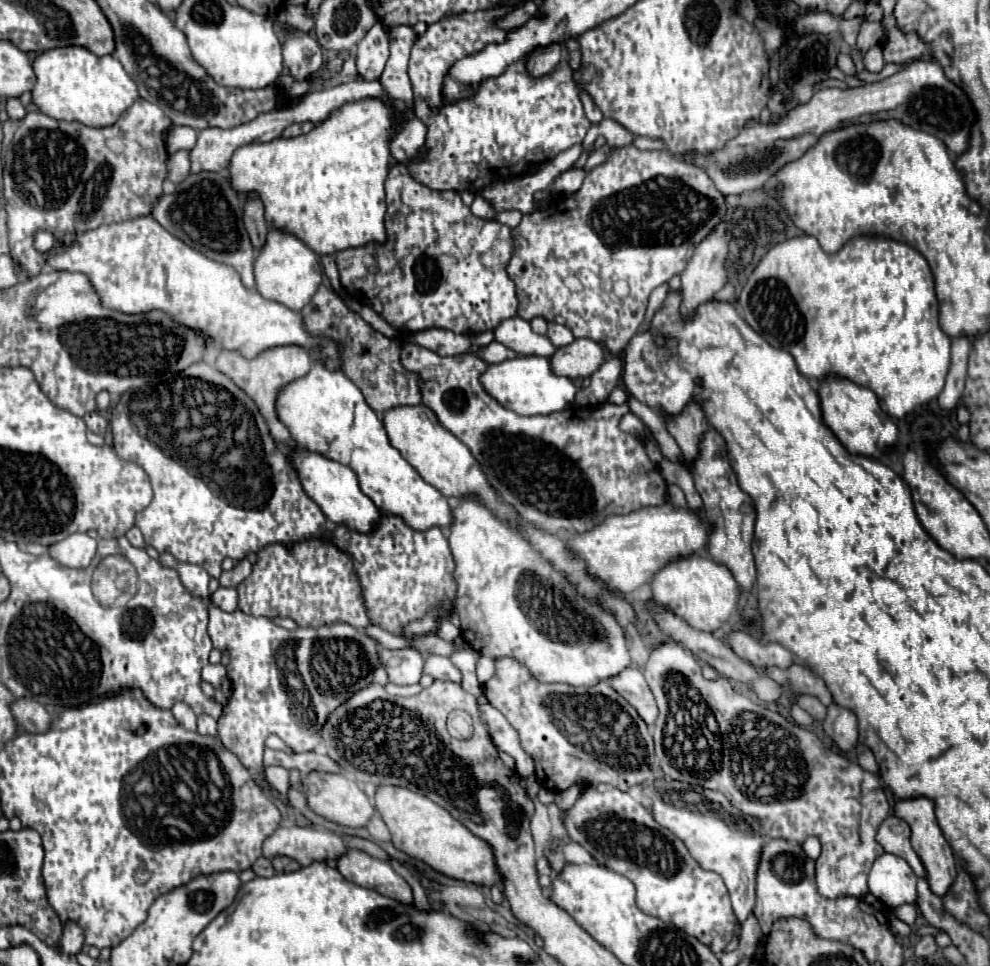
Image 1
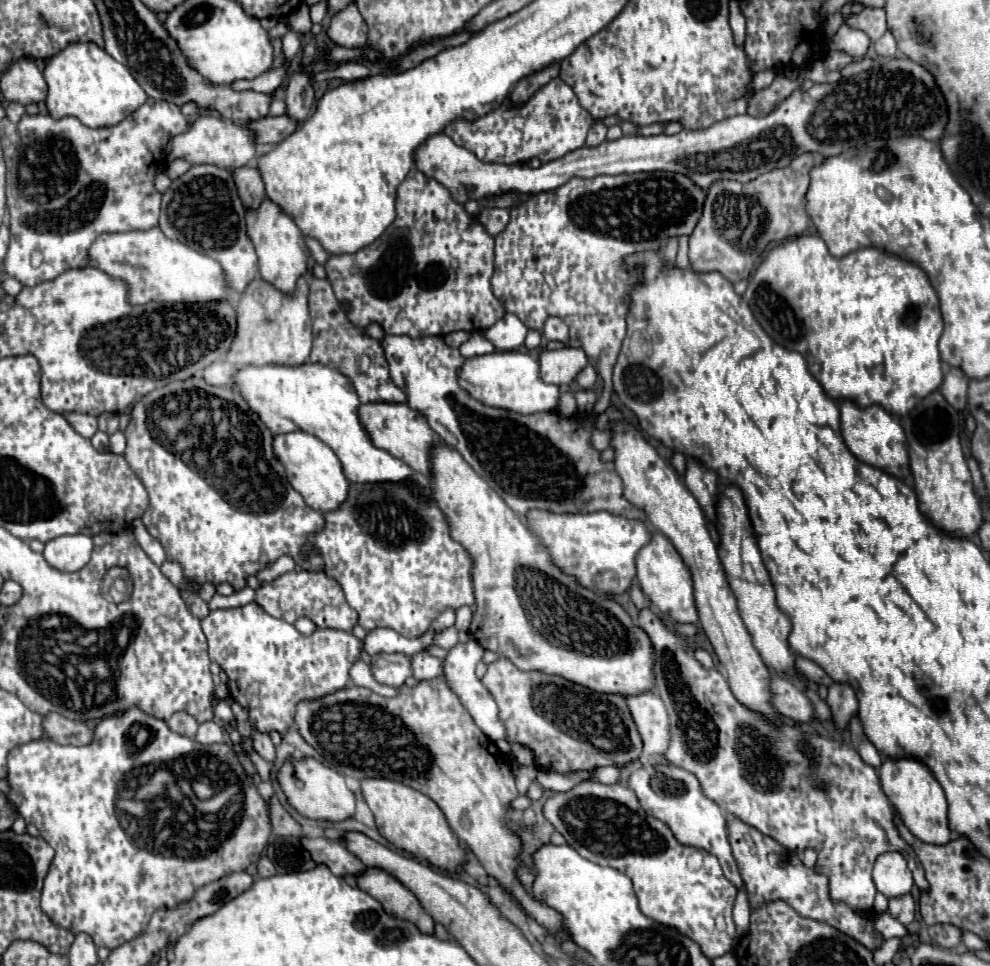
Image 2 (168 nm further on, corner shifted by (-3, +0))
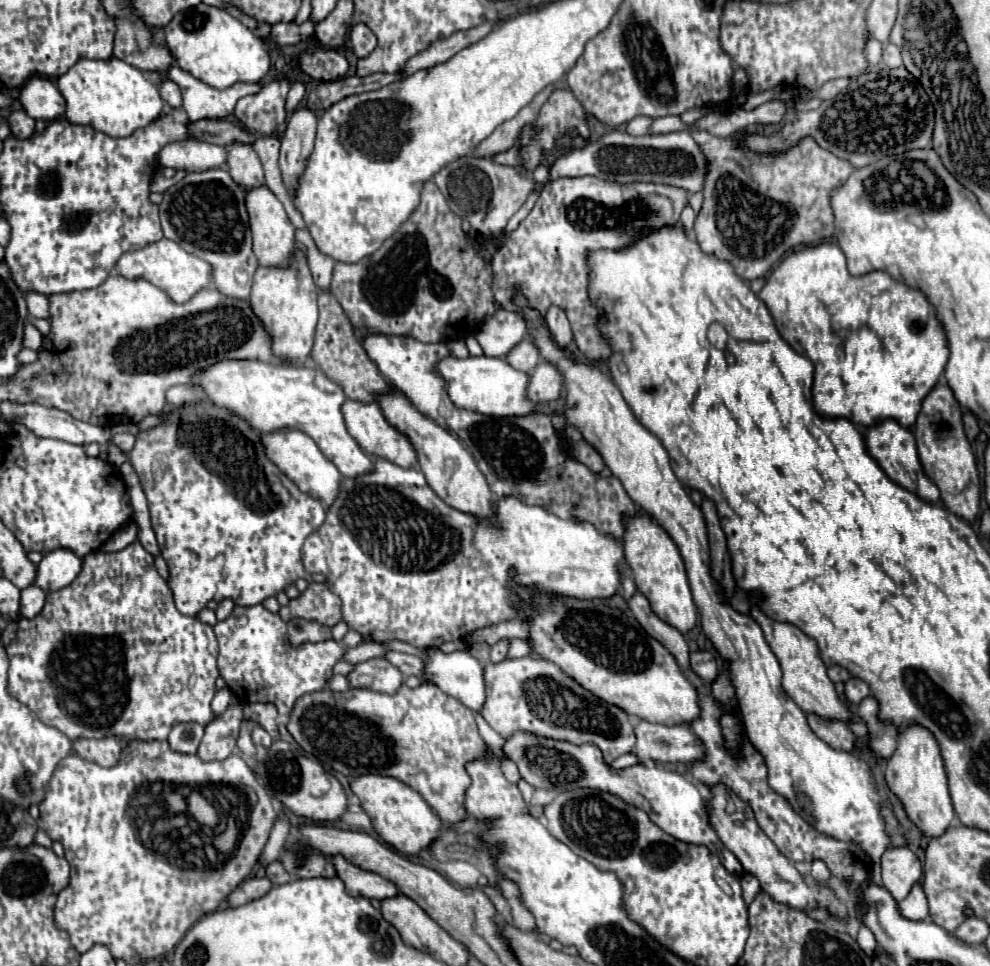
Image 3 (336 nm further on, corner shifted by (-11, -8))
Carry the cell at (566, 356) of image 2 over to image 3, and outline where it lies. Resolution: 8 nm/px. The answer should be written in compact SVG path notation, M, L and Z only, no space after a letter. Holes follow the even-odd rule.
M542 361L530 373L528 381L528 397L536 403L548 403L560 397L560 373L554 365Z

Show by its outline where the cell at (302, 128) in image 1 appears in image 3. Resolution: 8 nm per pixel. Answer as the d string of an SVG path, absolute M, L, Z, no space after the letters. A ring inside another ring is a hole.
M200 119L192 121L192 139L212 141L214 145L228 147L232 141L254 143L254 137L242 129L238 129L228 119Z

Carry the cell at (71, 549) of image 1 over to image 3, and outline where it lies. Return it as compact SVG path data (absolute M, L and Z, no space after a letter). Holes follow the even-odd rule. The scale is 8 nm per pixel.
M68 549L50 551L36 565L34 585L44 589L46 593L62 589L76 579L80 569L82 569L82 559L78 555L74 555L72 551L68 551Z

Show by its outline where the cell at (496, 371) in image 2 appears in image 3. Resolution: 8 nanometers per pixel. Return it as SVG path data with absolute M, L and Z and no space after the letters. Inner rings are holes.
M444 357L444 361L436 363L436 373L444 377L448 395L452 403L466 411L476 411L492 417L512 417L512 415L528 415L534 411L536 403L526 397L526 387L530 375L510 367L504 359L498 357Z

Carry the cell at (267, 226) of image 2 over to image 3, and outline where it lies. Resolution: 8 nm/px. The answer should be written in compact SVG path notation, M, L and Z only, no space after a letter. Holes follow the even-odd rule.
M262 185L260 189L248 189L246 191L246 209L250 217L250 229L254 237L254 253L264 267L288 267L290 253L296 247L294 239L294 225L290 223L284 205L276 199L276 195Z

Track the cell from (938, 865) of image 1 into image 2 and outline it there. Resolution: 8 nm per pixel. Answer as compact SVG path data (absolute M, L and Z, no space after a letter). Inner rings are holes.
M884 759L878 769L880 783L896 813L902 817L904 825L914 837L932 845L946 845L952 839L946 819L946 797L940 783L934 779L930 769L916 759Z

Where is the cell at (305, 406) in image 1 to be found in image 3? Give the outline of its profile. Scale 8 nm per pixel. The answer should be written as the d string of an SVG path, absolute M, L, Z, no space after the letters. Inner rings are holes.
M216 361L198 373L196 385L200 385L206 397L224 409L232 409L238 417L244 417L258 433L270 433L284 427L296 427L310 435L318 449L328 457L344 477L358 477L372 469L372 459L350 437L342 417L342 403L346 401L340 385L332 383L316 367L294 365L270 365L264 361Z

